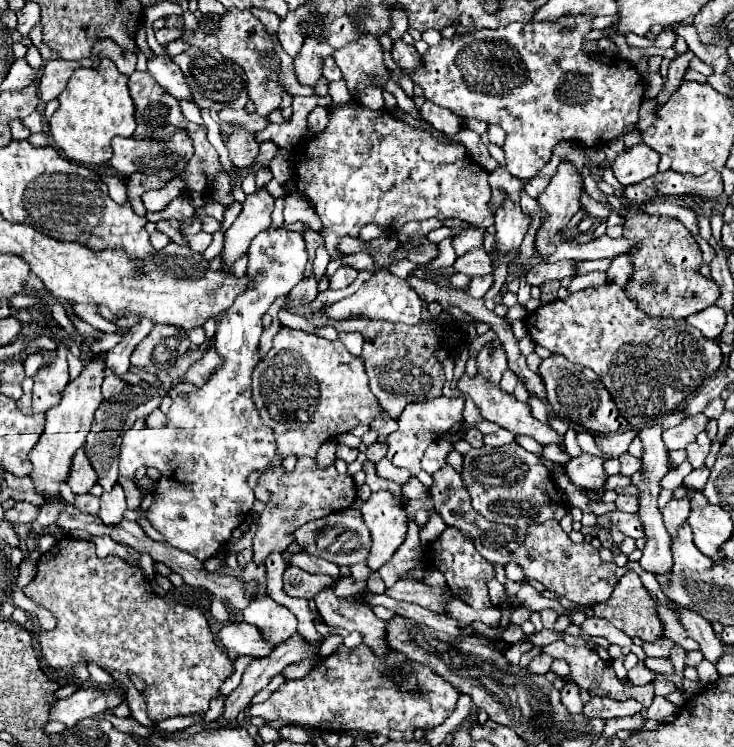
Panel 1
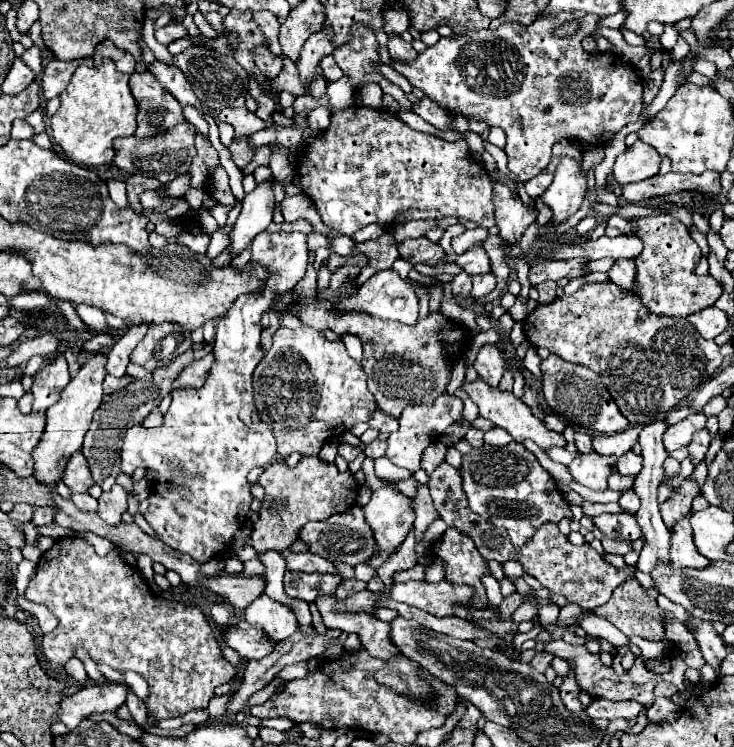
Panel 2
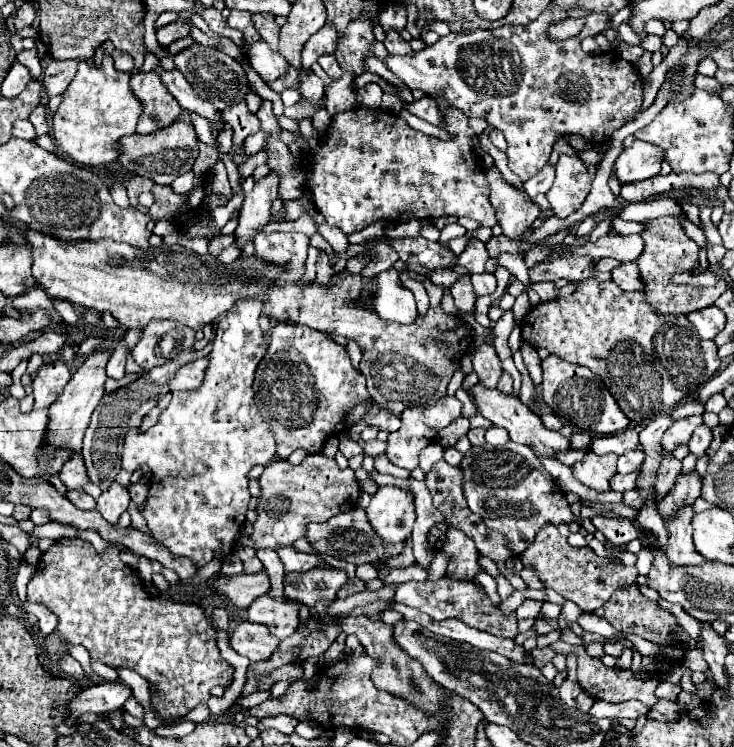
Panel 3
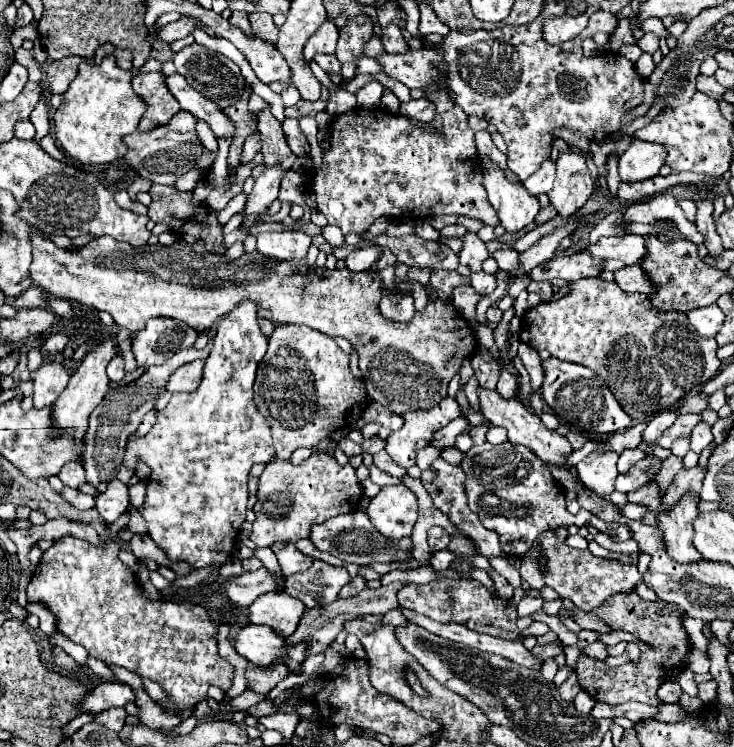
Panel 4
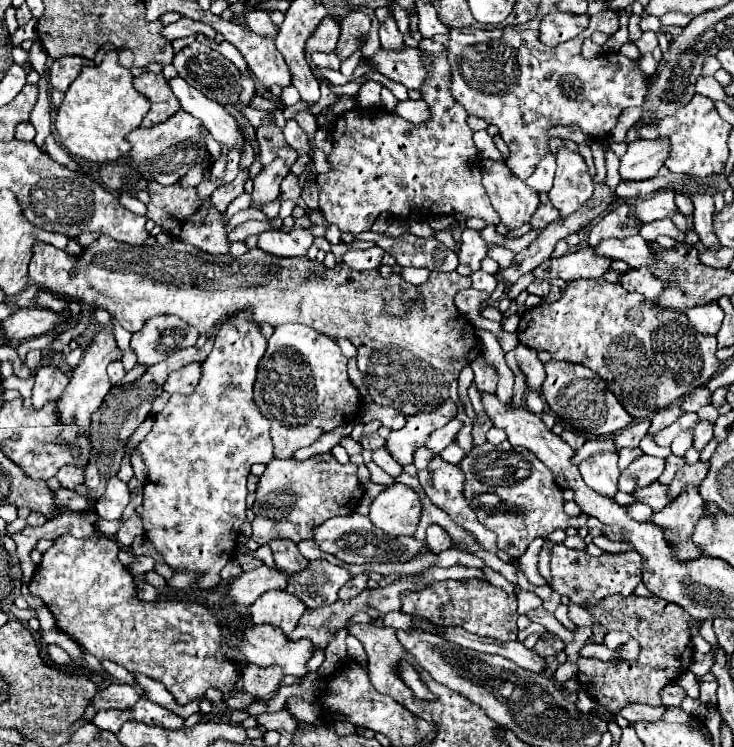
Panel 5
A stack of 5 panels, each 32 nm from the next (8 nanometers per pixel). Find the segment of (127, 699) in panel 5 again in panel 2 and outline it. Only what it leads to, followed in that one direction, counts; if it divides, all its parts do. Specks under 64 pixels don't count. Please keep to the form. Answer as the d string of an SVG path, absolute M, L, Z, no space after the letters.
M124 684L86 686L60 702L60 720L68 728L76 728L86 716L94 712L116 712L124 704L128 692L130 688Z

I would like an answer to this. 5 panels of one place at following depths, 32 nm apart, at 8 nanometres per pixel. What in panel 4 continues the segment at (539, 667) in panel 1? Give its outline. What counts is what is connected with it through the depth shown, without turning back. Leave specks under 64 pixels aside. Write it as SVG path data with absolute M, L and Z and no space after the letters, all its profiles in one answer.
M556 640L556 642L550 642L550 644L536 644L536 646L532 648L532 654L534 654L536 658L540 658L542 662L544 662L546 658L552 658L552 656L560 654L560 652L562 652L562 646L560 646L558 640Z

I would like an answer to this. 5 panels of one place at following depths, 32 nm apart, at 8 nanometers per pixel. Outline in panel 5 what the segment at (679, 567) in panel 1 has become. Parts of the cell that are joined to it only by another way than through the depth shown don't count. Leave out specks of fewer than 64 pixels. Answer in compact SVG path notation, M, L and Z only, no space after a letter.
M688 486L682 496L672 500L668 506L664 506L660 512L654 514L654 522L666 528L666 538L674 546L674 554L680 560L694 560L702 552L692 542L694 526L700 518L712 516L706 510L706 502L702 500L698 486Z

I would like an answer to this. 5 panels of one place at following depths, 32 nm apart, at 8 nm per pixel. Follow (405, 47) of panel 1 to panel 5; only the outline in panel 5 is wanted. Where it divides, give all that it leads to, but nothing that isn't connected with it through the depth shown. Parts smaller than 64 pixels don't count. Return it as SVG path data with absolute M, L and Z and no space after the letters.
M388 18L386 22L382 22L378 32L380 32L380 44L382 44L382 48L386 48L386 50L388 48L398 50L398 48L404 46L402 34L400 34L400 30L398 30L398 26L396 26L396 22L392 18Z

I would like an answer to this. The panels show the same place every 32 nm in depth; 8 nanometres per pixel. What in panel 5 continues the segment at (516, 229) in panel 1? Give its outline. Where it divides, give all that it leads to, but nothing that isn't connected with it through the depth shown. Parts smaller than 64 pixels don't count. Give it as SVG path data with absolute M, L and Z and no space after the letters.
M484 160L482 184L492 200L494 210L500 214L500 220L510 230L528 224L540 202L538 194L526 186L524 180L514 176L504 162Z

